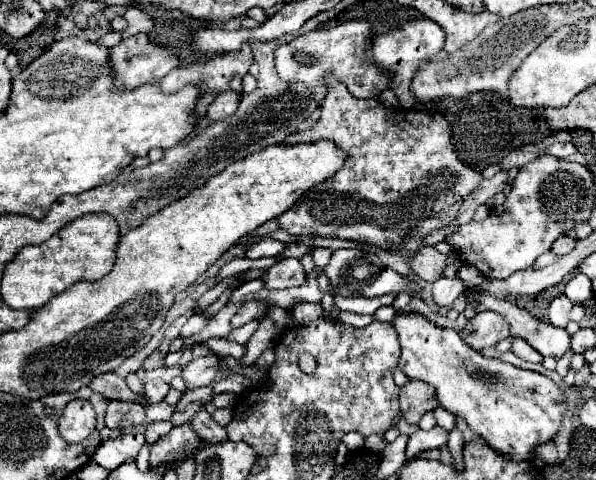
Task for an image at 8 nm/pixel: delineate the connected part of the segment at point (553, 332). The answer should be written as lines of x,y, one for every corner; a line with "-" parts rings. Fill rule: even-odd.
487,295
487,299
479,303
479,311
487,311
487,309
503,315
507,323
511,325
511,337
525,339
541,355
563,357
563,353
567,351
567,331
565,329
537,321
525,309
519,309
515,303
505,301
505,299
491,299

